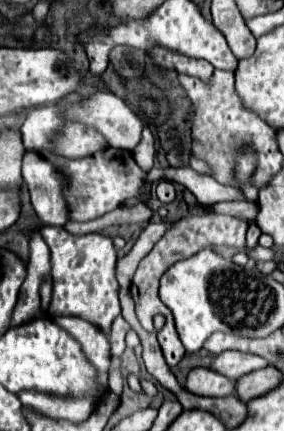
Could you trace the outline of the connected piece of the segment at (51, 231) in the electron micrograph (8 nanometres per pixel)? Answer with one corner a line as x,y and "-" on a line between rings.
44,226
40,233
51,250
53,298
49,304
49,314
83,318
107,334
113,320
121,314
117,298
119,284
115,278
117,254
111,238
105,234
75,236
57,226

